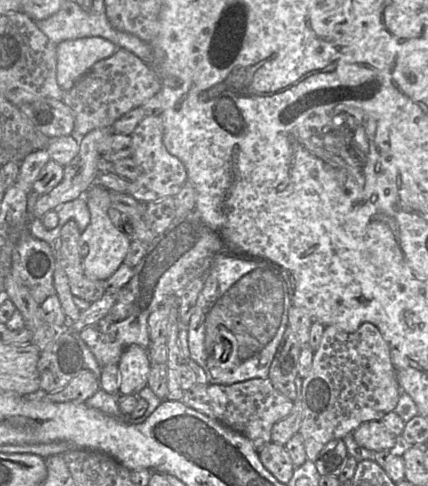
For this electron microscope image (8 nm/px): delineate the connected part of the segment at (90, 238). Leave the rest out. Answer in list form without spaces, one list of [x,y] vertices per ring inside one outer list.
[[[94,183],[84,195],[90,213],[90,222],[81,232],[79,254],[86,274],[92,279],[106,280],[124,263],[131,239],[119,230],[109,217],[109,191],[99,183]]]

